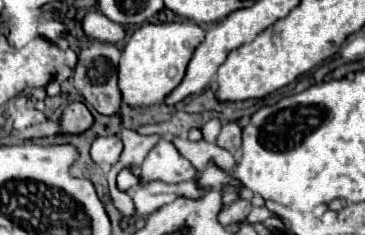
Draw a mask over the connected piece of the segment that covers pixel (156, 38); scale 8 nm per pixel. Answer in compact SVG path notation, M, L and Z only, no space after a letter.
M194 22L144 24L134 30L126 48L122 50L122 60L118 68L118 86L122 90L124 102L140 106L162 102L182 82L186 66L202 40L204 28Z

